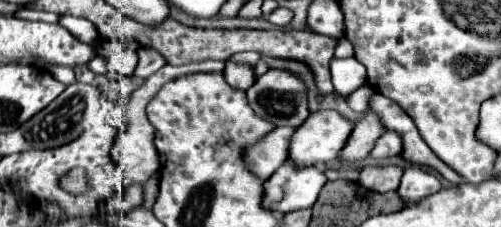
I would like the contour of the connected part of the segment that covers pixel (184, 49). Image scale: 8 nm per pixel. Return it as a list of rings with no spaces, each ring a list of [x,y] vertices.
[[[170,16],[156,26],[144,26],[144,46],[158,50],[168,64],[188,64],[188,62],[200,62],[200,60],[228,60],[230,56],[246,50],[256,50],[262,56],[270,58],[292,58],[292,60],[302,60],[306,62],[316,78],[318,90],[322,94],[334,92],[334,86],[330,82],[330,60],[334,56],[336,48],[334,38],[314,34],[310,30],[216,30],[216,28],[192,28],[184,26]]]

